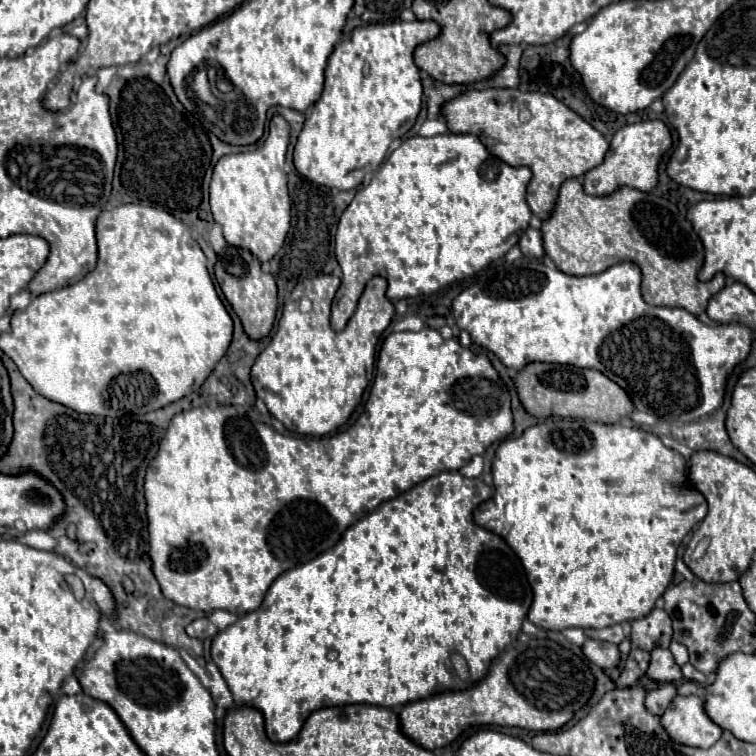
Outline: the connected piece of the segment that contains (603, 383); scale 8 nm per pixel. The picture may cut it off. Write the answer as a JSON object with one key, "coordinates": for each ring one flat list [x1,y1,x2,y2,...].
{"coordinates":[[529,363,513,377,513,385,525,411,533,417,559,415,559,417,581,417,599,423,617,423,629,417,629,413,633,411,633,403,629,401,629,397,625,397,625,391,595,369]]}

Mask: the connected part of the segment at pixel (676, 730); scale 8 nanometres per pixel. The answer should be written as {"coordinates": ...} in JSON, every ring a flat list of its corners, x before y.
{"coordinates":[[675,697,661,715,661,725,675,743,707,749,721,737,717,727,703,709,703,697]]}

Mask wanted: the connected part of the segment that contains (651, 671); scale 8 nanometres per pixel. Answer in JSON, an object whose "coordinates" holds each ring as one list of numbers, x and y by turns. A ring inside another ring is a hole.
{"coordinates":[[657,647,657,649,649,651,649,655,651,655,651,659,649,659,647,675,651,679,655,679,659,683,679,683,683,679,681,667,675,663,669,649]]}

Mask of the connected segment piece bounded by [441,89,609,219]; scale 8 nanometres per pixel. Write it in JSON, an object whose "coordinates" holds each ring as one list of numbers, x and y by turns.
{"coordinates":[[467,89,465,93,457,95,455,99,449,99,441,107,441,119,447,123,447,129,451,133,473,133,481,139,481,143,501,161,507,165,525,165,531,169,533,177,527,185,527,203,531,211,545,219,549,217,559,187,565,179,581,177,589,169,601,165,609,143,605,137,593,129,587,121,583,121,575,111,565,107,561,101,557,101,553,95,543,95,535,91,519,91,519,89]]}

